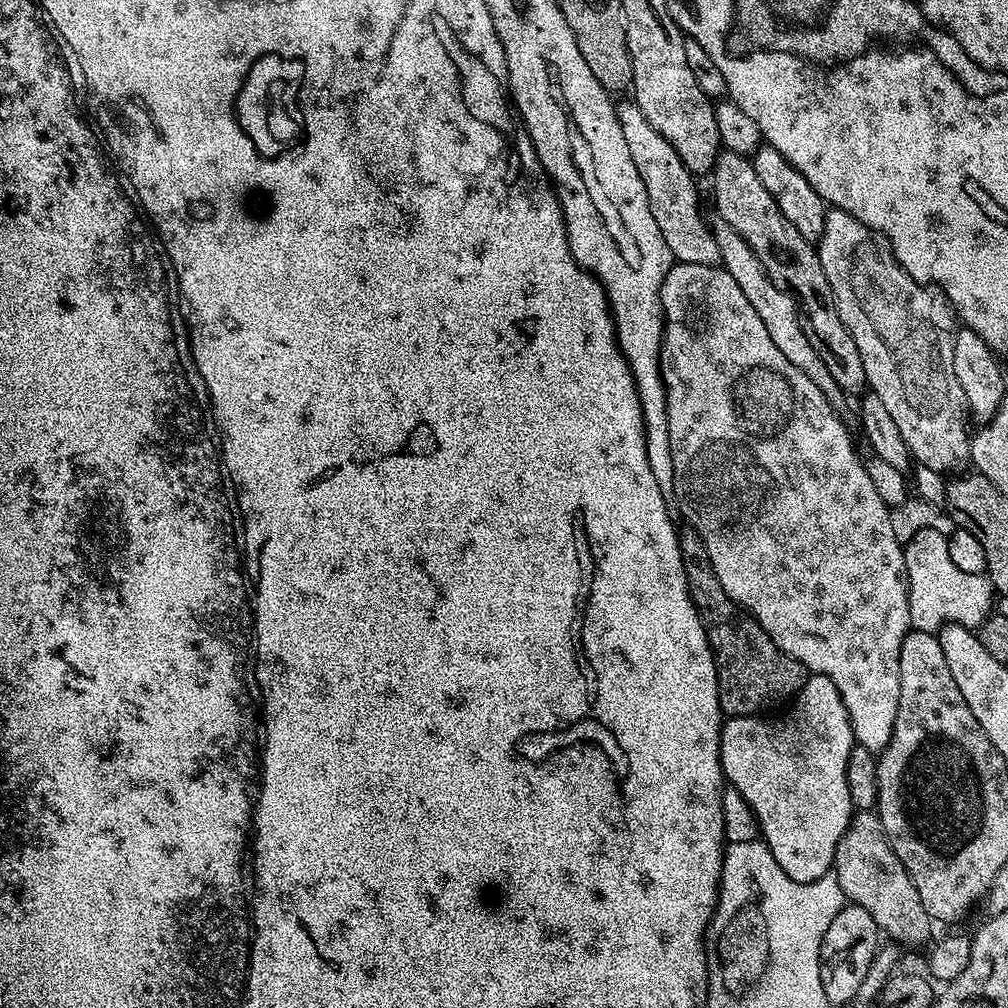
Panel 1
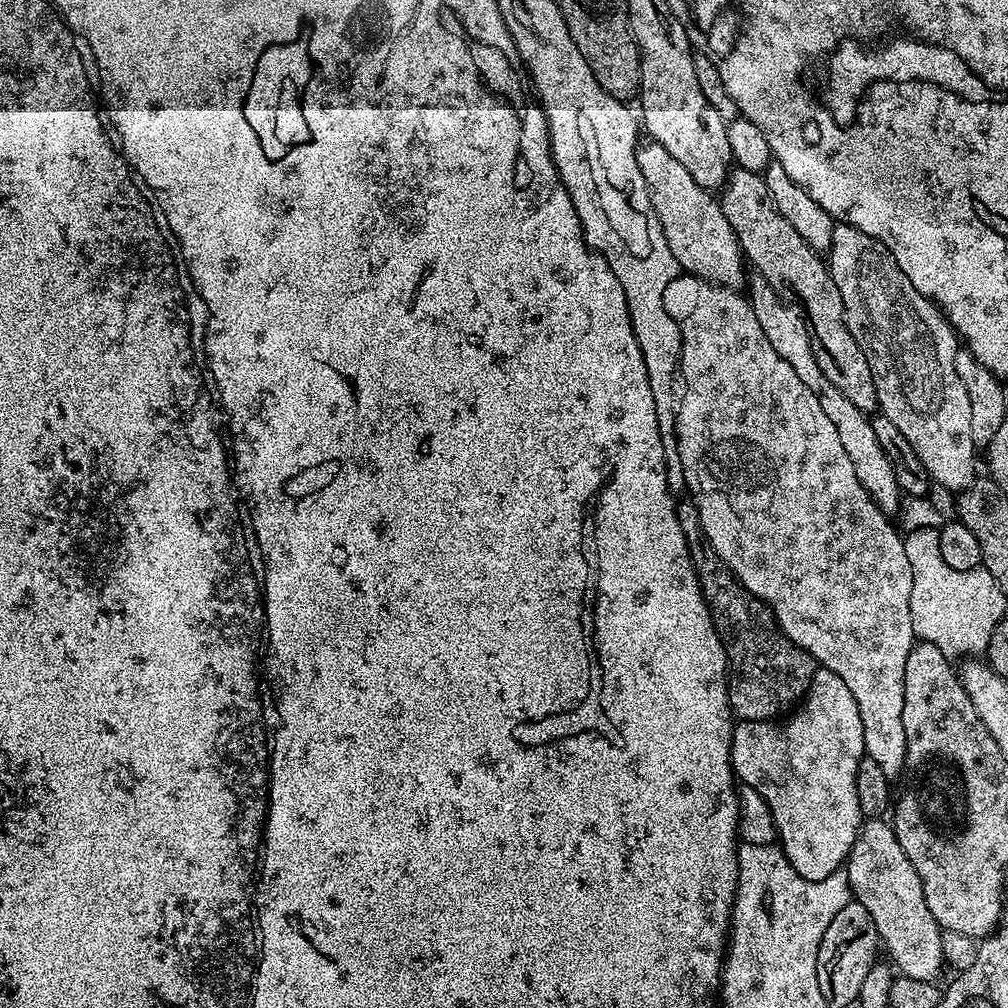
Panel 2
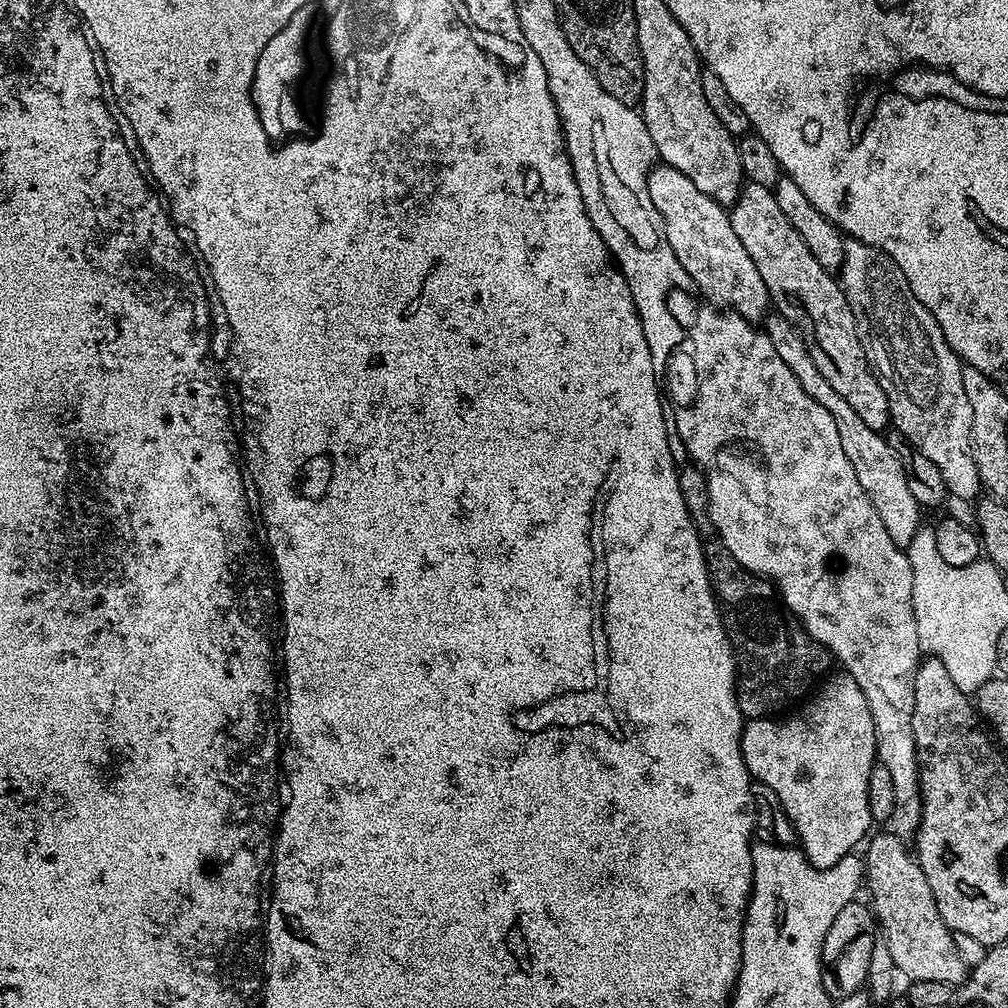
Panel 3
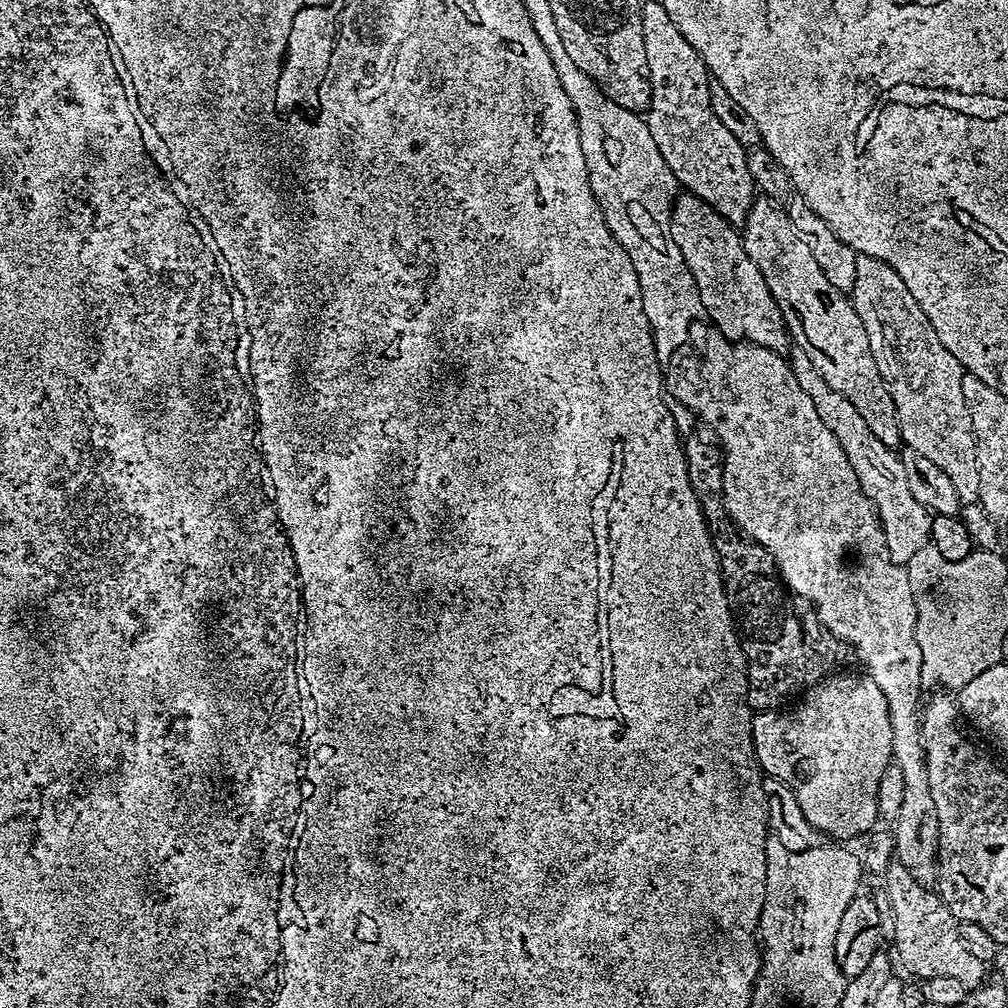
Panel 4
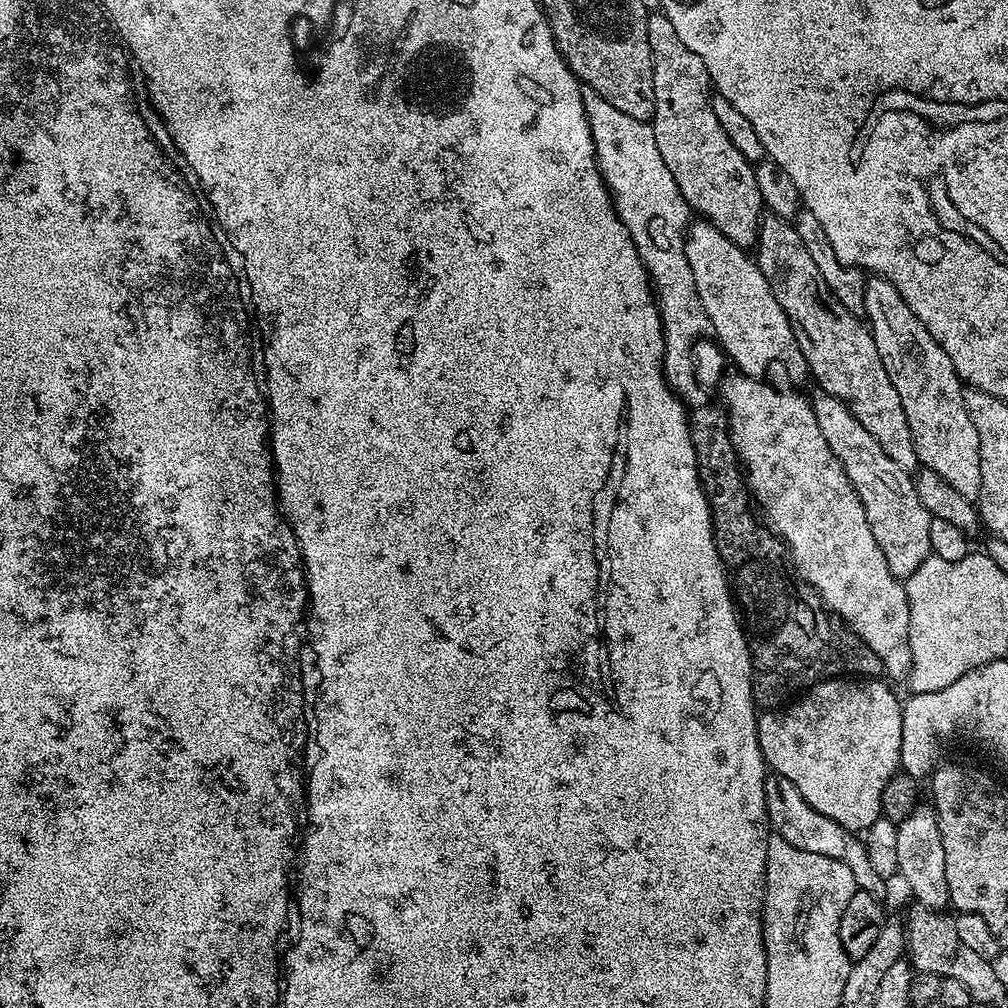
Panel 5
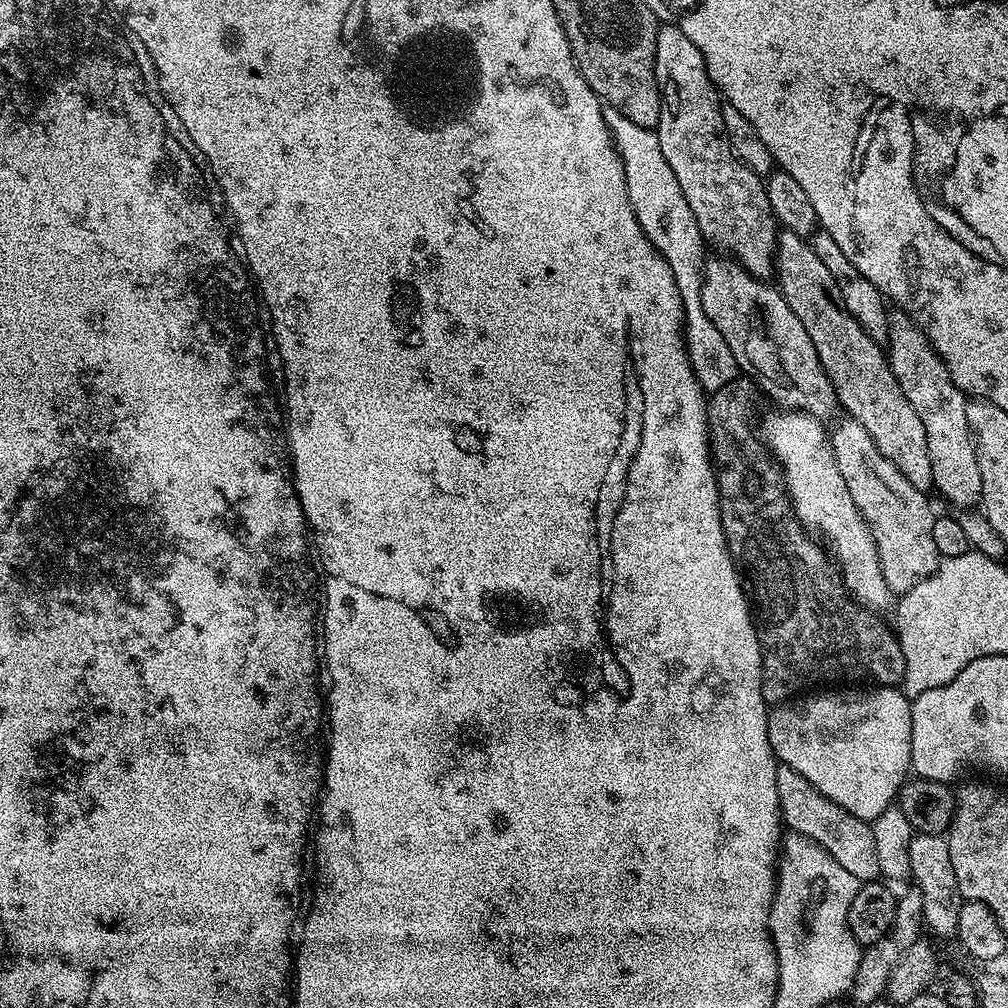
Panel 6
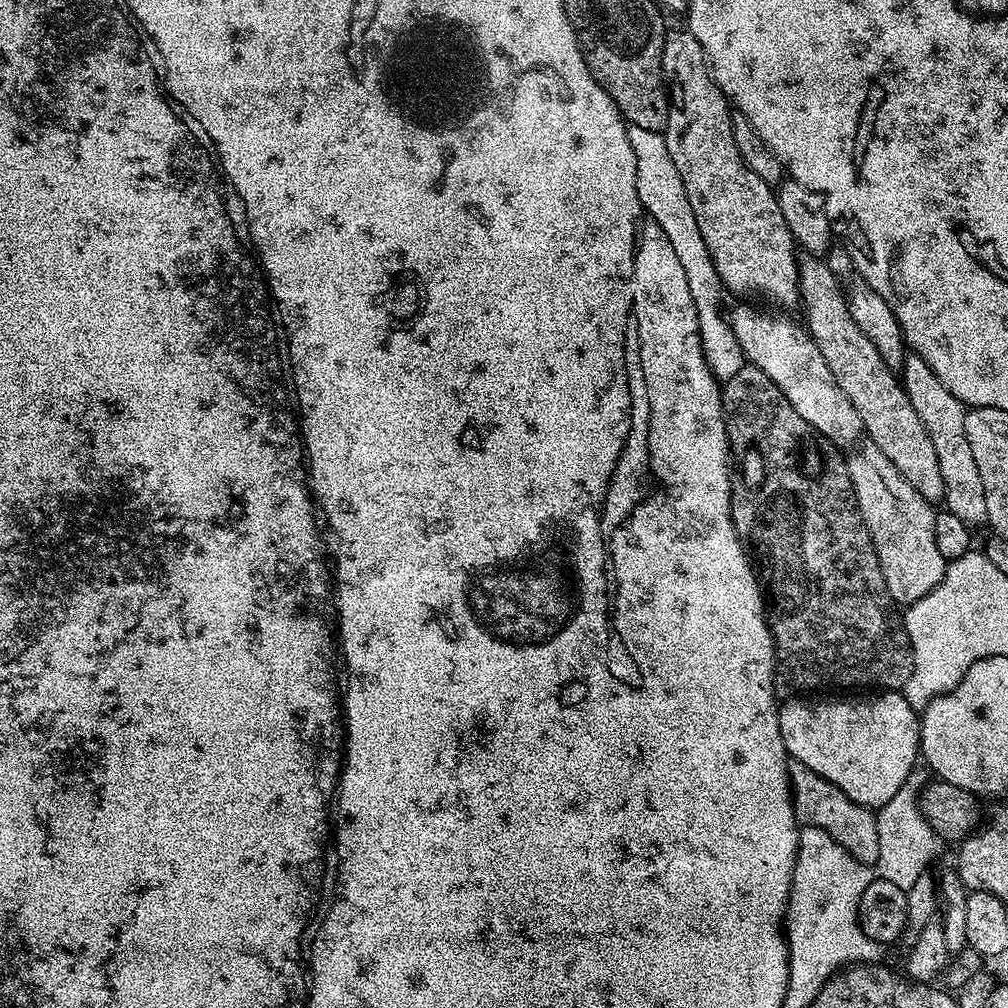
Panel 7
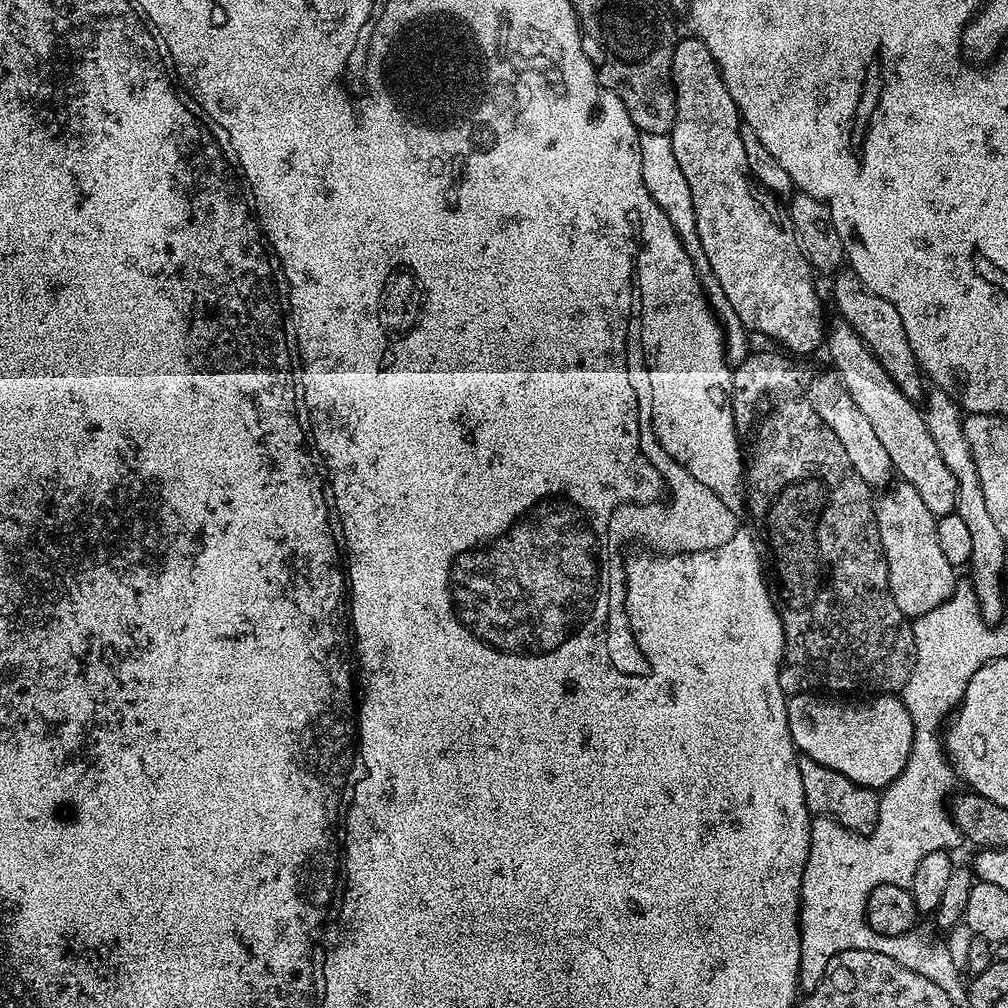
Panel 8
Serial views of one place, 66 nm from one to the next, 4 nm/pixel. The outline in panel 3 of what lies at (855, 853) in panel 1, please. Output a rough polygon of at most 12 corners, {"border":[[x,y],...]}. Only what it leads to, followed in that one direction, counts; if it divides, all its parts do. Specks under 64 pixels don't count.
{"border":[[905,841],[862,856],[897,973],[963,985],[970,965]]}

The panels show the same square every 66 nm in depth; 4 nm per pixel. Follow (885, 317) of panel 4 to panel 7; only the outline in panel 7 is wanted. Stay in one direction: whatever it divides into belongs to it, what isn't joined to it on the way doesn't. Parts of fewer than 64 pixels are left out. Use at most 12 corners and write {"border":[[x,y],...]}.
{"border":[[918,355],[902,383],[942,469],[943,503],[987,525],[966,406]]}

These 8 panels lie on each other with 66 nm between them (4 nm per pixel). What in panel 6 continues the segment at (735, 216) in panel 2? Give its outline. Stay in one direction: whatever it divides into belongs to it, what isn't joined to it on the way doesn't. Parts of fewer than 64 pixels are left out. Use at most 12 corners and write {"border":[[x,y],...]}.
{"border":[[777,235],[774,280],[839,407],[925,494],[922,418],[885,349],[805,237]]}

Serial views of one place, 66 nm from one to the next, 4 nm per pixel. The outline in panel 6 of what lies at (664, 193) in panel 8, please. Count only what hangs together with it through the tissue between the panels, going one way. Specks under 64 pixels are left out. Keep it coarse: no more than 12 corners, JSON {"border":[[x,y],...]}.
{"border":[[604,120],[634,214],[664,255],[693,362],[734,354],[702,306],[706,244],[655,131]]}

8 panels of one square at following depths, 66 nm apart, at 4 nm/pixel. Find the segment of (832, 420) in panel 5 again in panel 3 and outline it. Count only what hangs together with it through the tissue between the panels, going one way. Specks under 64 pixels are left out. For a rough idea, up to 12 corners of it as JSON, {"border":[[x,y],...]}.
{"border":[[795,324],[764,328],[842,450],[898,547],[922,527],[905,461],[822,378]]}

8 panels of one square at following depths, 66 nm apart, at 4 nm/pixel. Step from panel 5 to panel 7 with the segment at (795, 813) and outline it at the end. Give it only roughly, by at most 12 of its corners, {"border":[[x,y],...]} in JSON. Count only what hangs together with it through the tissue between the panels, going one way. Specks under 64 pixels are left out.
{"border":[[797,760],[801,825],[829,832],[859,864],[880,860],[877,813]]}

